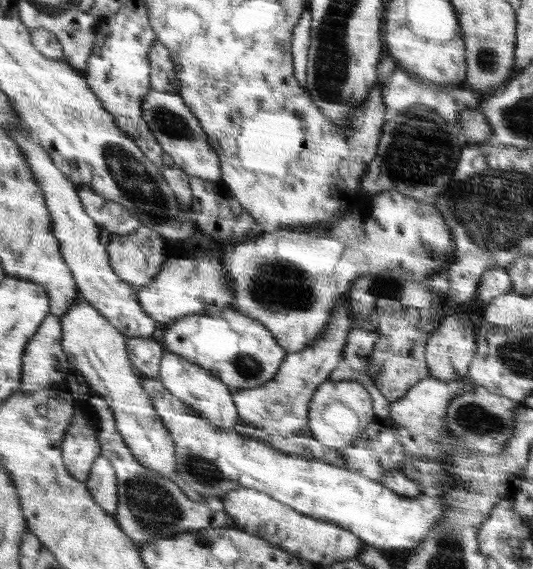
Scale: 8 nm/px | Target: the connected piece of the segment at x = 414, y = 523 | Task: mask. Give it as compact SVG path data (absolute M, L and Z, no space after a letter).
M155 377L145 378L143 387L151 397L155 411L166 424L172 440L175 442L177 472L171 476L170 480L175 480L179 486L188 486L207 500L215 500L216 498L222 500L228 491L235 488L253 488L268 493L276 500L290 505L297 512L304 513L306 516L338 524L355 533L366 545L376 547L379 550L416 548L427 538L427 534L433 530L433 526L445 514L445 502L440 495L426 496L421 494L412 499L392 492L392 489L380 481L370 480L360 473L351 471L344 465L339 465L338 462L330 464L318 459L308 460L302 456L282 454L275 448L268 448L266 444L252 438L252 436L244 437L243 434L240 434L239 427L224 428L212 424L211 421L204 420L202 416L198 415L198 412L195 412L194 408L189 408L179 397L168 392L166 385Z

